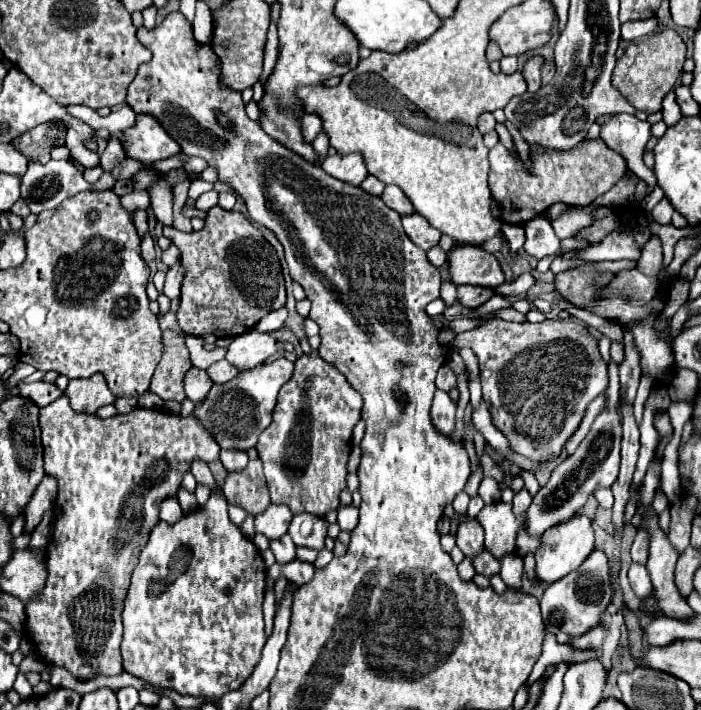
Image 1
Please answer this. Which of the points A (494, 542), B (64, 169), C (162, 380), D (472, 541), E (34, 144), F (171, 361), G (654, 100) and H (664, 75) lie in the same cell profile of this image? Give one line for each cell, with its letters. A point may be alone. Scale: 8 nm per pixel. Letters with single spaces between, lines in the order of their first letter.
A
B
C F
D
E
G H

